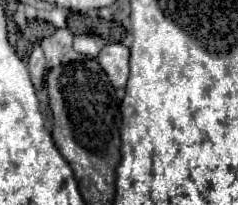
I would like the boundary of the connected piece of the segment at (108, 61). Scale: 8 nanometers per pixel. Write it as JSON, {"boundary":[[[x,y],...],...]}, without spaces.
{"boundary":[[[111,42],[103,46],[101,54],[97,56],[97,62],[103,66],[103,70],[109,76],[109,82],[115,88],[125,88],[129,78],[129,48],[125,48],[119,42]]]}

